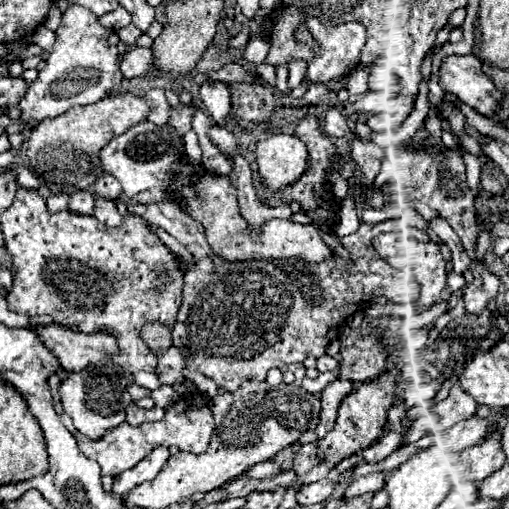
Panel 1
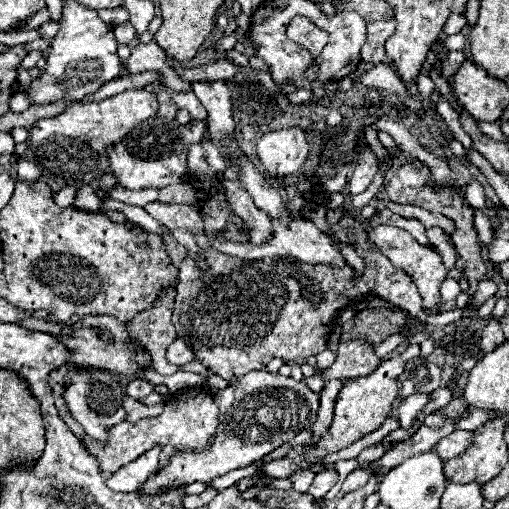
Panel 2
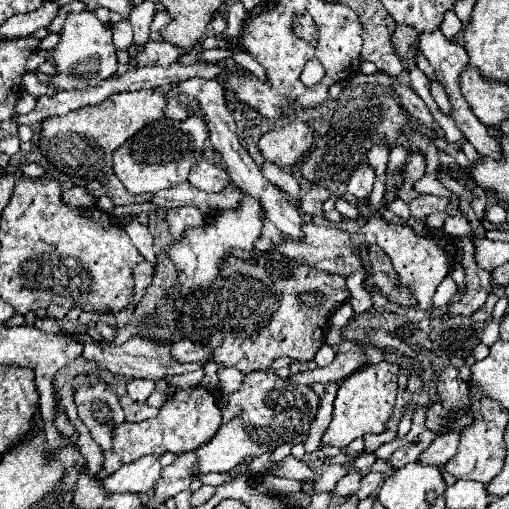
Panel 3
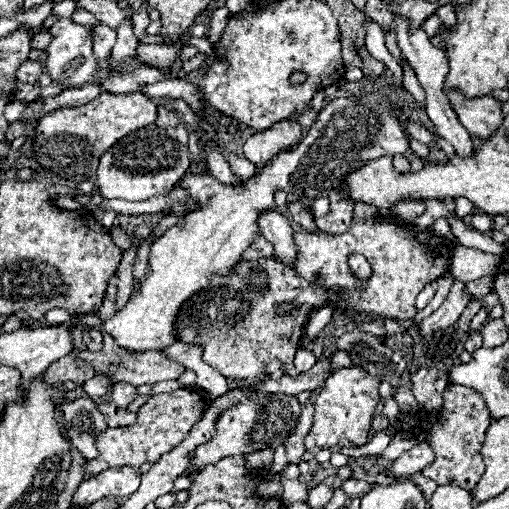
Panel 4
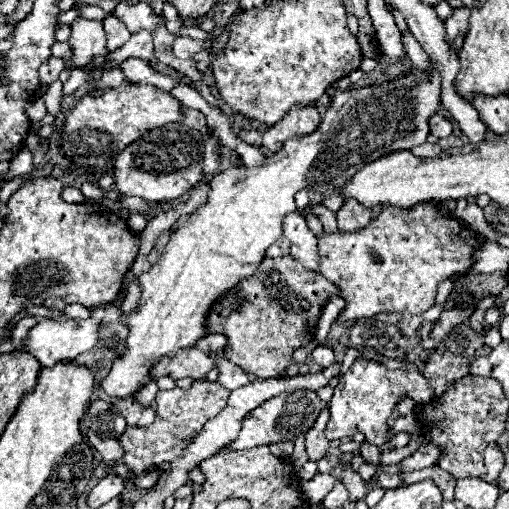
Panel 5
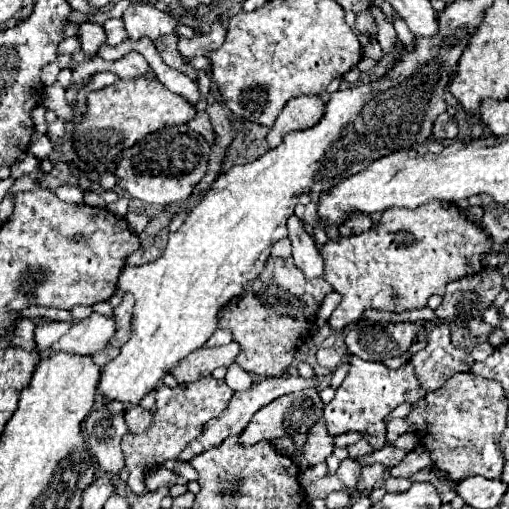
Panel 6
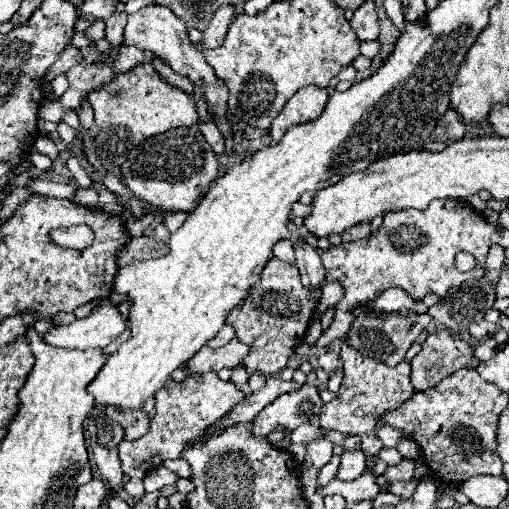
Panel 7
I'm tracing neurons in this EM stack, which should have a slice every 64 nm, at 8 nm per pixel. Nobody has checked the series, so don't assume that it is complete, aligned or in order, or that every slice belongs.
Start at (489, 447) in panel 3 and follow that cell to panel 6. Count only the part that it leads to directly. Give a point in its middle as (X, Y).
(462, 424)

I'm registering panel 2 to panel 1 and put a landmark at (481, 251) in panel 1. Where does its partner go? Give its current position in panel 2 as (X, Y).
(482, 256)

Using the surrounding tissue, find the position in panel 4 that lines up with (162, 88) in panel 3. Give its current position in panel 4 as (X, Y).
(146, 92)

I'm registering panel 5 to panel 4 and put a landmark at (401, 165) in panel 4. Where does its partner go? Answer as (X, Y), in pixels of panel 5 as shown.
(418, 158)

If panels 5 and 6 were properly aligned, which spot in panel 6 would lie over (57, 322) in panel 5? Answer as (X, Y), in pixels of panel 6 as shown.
(57, 322)

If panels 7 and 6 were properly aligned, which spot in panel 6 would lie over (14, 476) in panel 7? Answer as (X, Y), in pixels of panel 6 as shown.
(14, 476)

